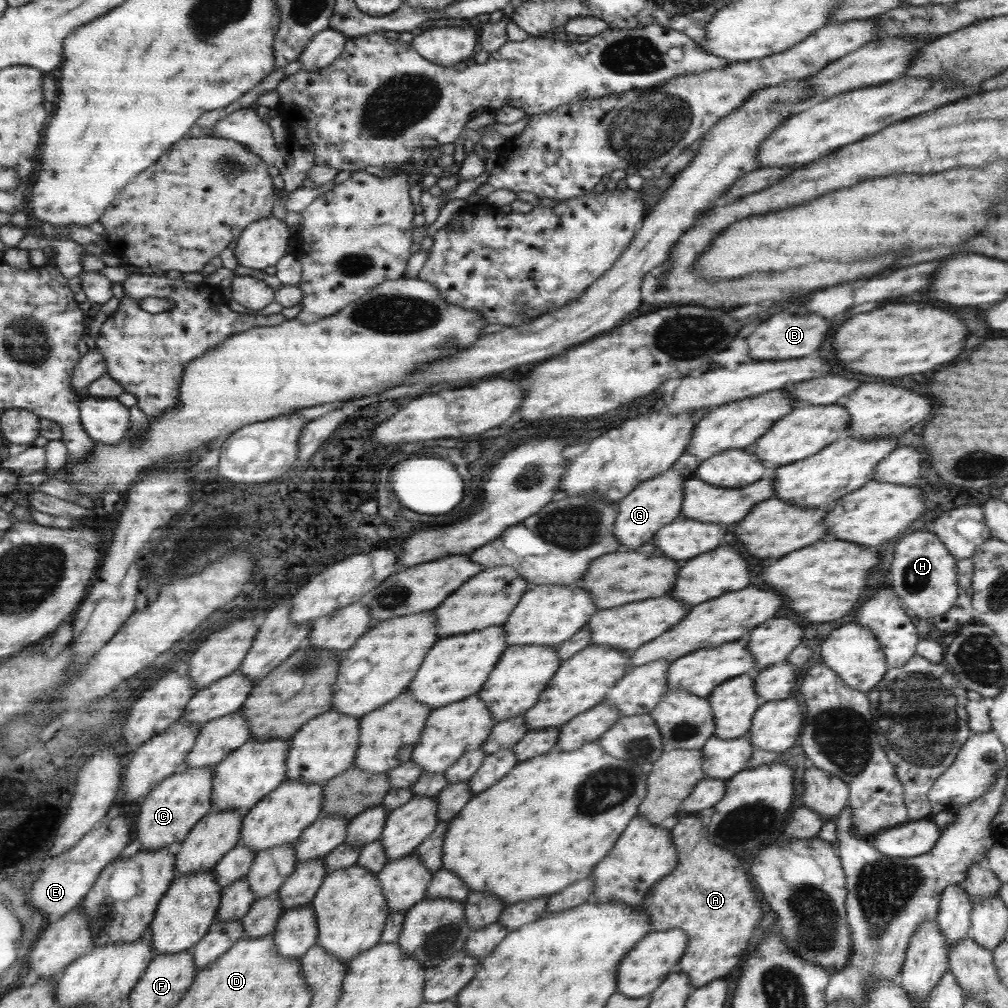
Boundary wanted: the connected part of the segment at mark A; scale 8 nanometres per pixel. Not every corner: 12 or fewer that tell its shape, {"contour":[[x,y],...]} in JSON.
{"contour":[[701,819],[669,830],[677,866],[642,900],[681,928],[692,989],[727,972],[761,918],[737,856]]}

